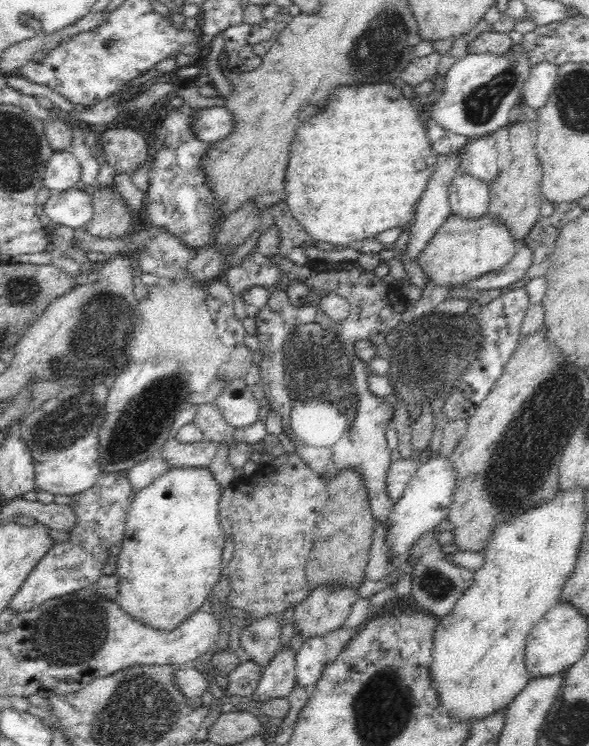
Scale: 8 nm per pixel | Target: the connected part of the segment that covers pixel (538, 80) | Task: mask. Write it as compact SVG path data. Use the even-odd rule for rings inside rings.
M547 60L534 64L530 76L523 86L522 101L534 109L540 108L546 102L546 98L554 86L557 78L556 70L557 66Z

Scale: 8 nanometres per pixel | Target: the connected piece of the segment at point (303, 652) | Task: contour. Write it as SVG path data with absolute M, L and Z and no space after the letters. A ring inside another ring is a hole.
M312 636L304 640L296 653L297 683L312 688L322 676L327 662L328 638Z

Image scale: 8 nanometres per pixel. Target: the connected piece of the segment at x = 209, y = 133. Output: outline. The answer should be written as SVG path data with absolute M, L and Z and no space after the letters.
M225 106L197 109L194 116L194 135L206 143L220 142L234 132L236 121Z

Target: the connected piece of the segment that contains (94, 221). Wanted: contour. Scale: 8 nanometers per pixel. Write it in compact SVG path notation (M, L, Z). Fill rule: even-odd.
M113 185L99 186L92 197L93 215L84 226L90 234L106 238L122 236L132 230L132 206Z

